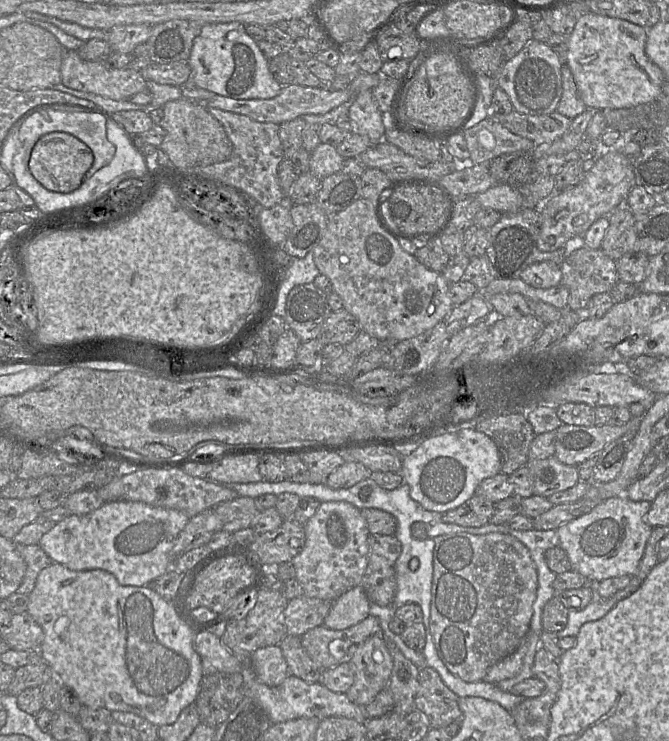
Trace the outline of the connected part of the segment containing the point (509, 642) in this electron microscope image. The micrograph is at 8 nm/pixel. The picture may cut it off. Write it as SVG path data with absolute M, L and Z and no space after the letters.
M500 532L434 538L430 629L437 654L465 682L483 681L488 669L525 640L537 597L538 573L528 548Z

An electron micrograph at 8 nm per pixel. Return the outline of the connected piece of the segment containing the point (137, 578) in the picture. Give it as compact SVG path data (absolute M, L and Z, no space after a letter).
M117 500L104 502L98 509L85 515L69 515L45 533L39 546L53 562L74 571L101 569L113 574L124 586L146 586L154 583L170 569L169 552L176 538L190 518L175 509L152 506L139 501Z

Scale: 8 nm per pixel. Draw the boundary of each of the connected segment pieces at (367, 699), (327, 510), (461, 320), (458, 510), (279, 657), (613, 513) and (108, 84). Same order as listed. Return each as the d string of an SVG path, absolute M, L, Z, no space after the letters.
M373 635L363 642L349 664L354 672L354 683L346 695L352 702L366 706L388 686L393 668L393 658L383 635Z
M346 501L320 502L318 510L304 526L305 545L291 560L295 568L295 578L301 584L304 595L333 602L353 587L362 585L369 561L370 533L360 509Z
M478 290L464 303L454 306L446 318L446 326L451 336L459 330L477 323L485 323L494 307L483 291Z
M474 494L460 506L442 513L442 521L464 527L481 527L490 523L494 508L495 503Z
M279 645L262 647L251 653L250 665L257 679L267 686L279 686L290 674Z
M625 495L610 497L595 506L590 512L561 525L557 529L559 546L567 552L572 565L571 570L584 575L590 583L599 583L611 577L636 575L653 530L653 527L646 521L646 514L649 512L650 506L651 503L648 501L635 502Z
M64 47L61 74L62 84L69 88L119 101L130 101L134 95L147 88L142 74L132 68L117 69L108 61L85 61L80 58L77 51L65 50Z

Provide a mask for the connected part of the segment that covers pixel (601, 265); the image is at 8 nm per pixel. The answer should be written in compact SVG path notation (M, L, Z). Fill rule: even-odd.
M581 247L574 250L560 265L562 282L569 290L568 309L585 313L589 300L596 294L610 292L620 281L616 261L600 249Z

